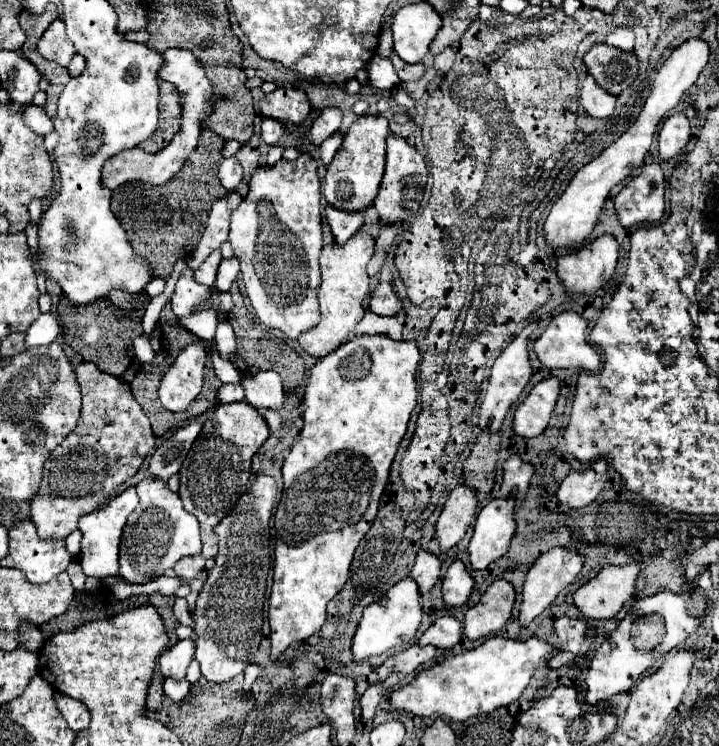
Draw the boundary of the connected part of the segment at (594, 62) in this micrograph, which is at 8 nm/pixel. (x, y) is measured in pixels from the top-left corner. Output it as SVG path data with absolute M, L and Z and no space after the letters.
M595 44L583 60L595 82L615 96L635 80L639 68L637 56L633 52L623 52L607 44Z

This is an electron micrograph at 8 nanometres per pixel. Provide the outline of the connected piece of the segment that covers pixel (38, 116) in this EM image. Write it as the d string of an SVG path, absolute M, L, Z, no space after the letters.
M25 106L25 112L23 112L23 120L27 122L27 126L31 126L31 130L35 130L37 134L45 136L49 132L53 132L53 120L45 114L43 108L39 106Z

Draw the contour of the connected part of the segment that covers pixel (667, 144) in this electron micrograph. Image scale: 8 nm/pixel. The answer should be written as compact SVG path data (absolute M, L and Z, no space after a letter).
M675 112L671 114L665 122L663 128L659 132L659 152L663 160L669 160L673 156L677 156L689 142L691 138L691 128L689 128L689 120L683 112Z

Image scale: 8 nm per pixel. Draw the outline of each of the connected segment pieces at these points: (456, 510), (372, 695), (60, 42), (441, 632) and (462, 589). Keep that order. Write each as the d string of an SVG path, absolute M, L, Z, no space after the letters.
M457 484L451 490L437 520L437 538L443 552L453 548L465 536L469 524L477 514L477 504L479 502L475 490L471 490L467 484Z
M377 682L377 684L369 686L365 690L365 694L361 696L359 702L361 702L361 710L363 710L363 718L365 720L369 720L369 718L375 716L375 710L377 710L377 704L381 700L381 694L383 694L383 684Z
M55 20L47 30L45 34L41 36L39 44L37 44L37 50L43 58L47 60L53 60L57 62L59 66L67 66L69 60L73 58L75 54L75 48L73 44L69 42L67 34L65 34L65 26L61 20Z
M443 616L439 618L425 634L419 638L419 646L437 646L441 650L453 648L461 640L461 622L453 616Z
M455 560L443 578L443 600L447 606L463 606L473 590L473 576L461 560Z

